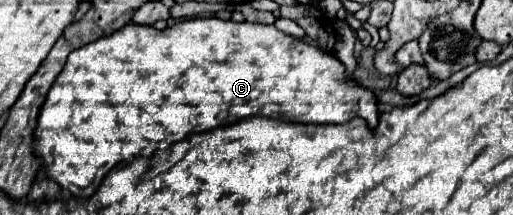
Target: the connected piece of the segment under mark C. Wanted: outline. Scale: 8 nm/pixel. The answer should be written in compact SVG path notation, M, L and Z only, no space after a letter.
M192 18L192 20L182 20L166 30L156 30L154 26L138 26L138 24L128 24L122 30L114 32L112 36L104 36L96 42L90 42L78 50L74 50L68 56L68 62L64 66L64 70L58 74L56 82L52 84L48 98L40 110L38 116L38 128L34 132L34 150L38 156L42 156L44 164L42 168L46 170L48 178L52 178L60 188L66 188L72 196L76 198L90 198L94 194L94 190L98 188L98 182L102 182L102 176L106 176L106 172L110 172L116 164L122 162L122 158L126 156L140 156L150 160L154 150L162 152L166 150L166 146L172 146L180 140L186 140L190 134L194 132L208 132L216 126L228 126L234 124L242 118L248 116L266 116L266 118L280 118L280 120L288 120L288 122L304 123L304 124L341 124L352 120L354 116L360 116L368 122L370 130L374 130L378 126L378 108L376 108L376 94L372 90L366 90L360 86L360 82L352 76L352 80L346 74L344 64L330 52L322 52L320 48L316 48L314 44L310 44L308 40L302 38L294 38L288 36L284 32L280 32L276 26L266 26L266 24L250 24L250 22L222 22L220 18Z

